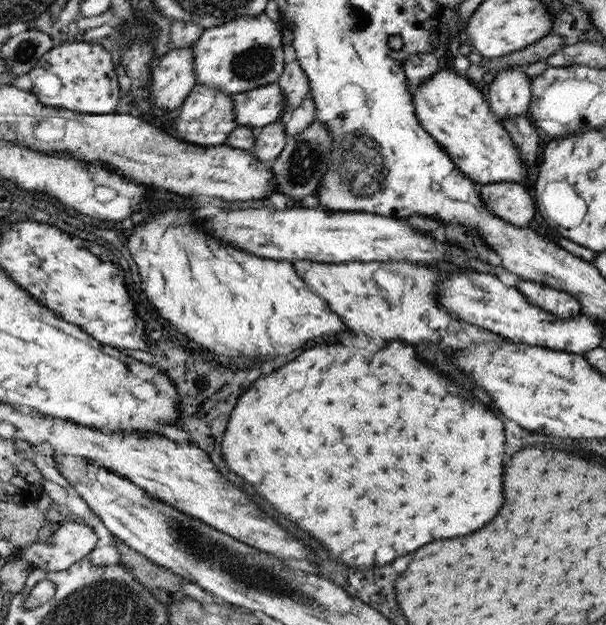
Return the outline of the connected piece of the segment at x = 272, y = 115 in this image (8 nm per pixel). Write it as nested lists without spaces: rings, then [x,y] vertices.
[[[277,82],[233,94],[232,102],[234,122],[252,129],[274,123],[286,109],[286,96]]]

